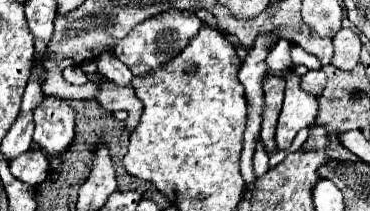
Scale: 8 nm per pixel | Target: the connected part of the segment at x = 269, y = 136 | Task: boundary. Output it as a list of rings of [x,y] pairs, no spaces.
[[[273,73],[267,75],[263,91],[265,91],[265,105],[263,105],[263,125],[261,125],[261,141],[267,151],[267,155],[277,153],[275,147],[275,127],[279,119],[279,111],[283,105],[283,89],[285,81],[283,77],[277,77]]]

